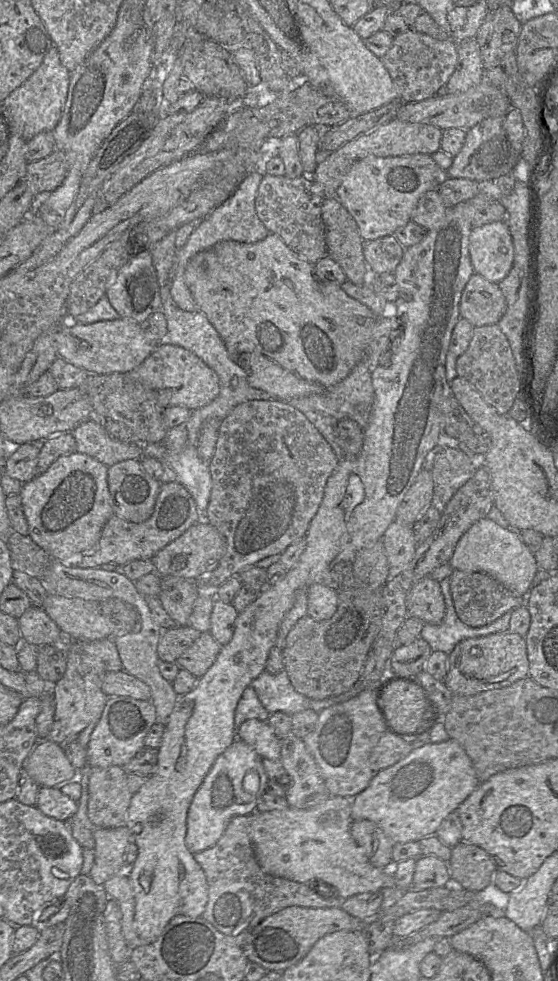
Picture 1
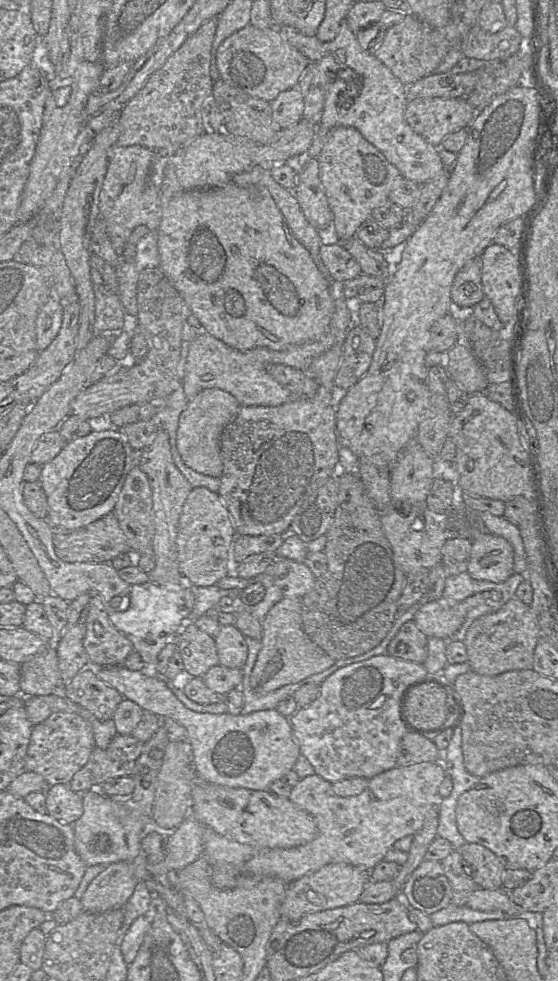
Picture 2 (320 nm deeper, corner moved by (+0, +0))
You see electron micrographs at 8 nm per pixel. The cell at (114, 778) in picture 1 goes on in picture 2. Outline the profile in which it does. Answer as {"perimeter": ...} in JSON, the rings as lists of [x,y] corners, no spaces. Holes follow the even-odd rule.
{"perimeter":[[[92,665],[79,671],[66,683],[65,697],[100,721],[113,719],[117,706],[124,699],[116,689],[98,678]]]}

